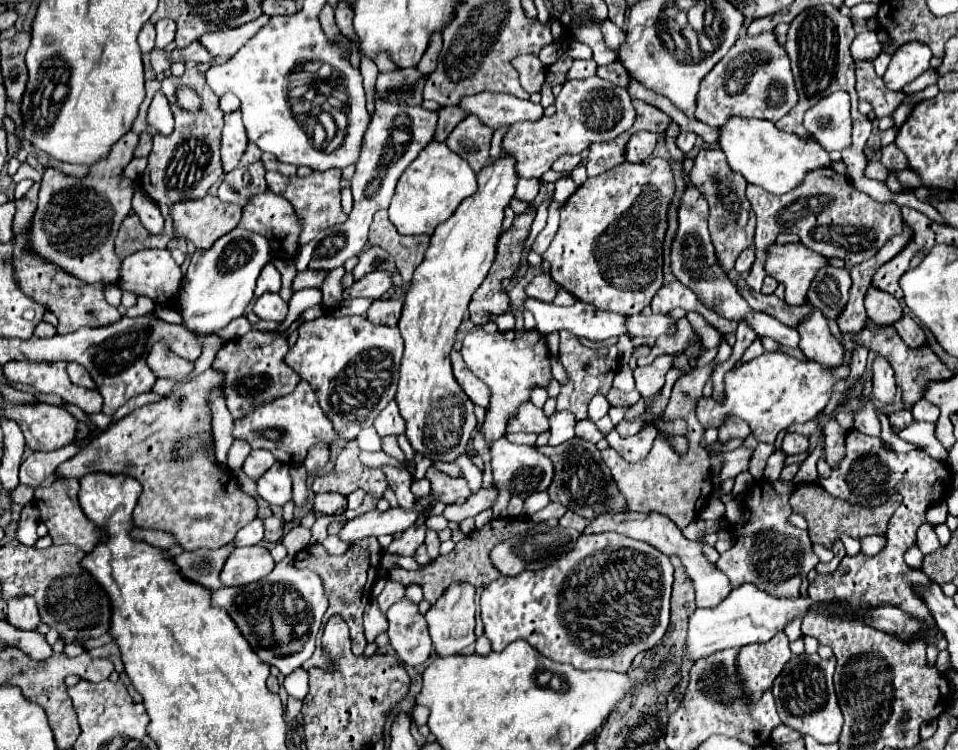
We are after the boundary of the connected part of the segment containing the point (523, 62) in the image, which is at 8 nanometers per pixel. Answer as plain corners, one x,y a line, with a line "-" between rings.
520,55
512,60
512,65
519,73
519,80
528,93
540,93
544,85
544,65
534,55

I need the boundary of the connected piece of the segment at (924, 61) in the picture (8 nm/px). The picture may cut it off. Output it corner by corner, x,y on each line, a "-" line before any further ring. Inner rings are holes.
910,41
900,45
894,51
892,61
884,75
886,87
892,91
900,91
906,83
914,81
916,77
920,77
924,71
930,69
930,59
932,59
932,53
924,43

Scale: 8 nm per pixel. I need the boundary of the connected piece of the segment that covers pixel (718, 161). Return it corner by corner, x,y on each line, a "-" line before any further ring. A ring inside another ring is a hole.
720,147
700,149
700,153
694,159
694,167
690,171
690,181
700,189
704,199
710,203
710,235
712,243
716,247
718,261
722,269
730,271
734,267
736,257
748,249
754,241
754,229
756,229
756,217
752,213
752,207
746,199
746,179
740,173
734,173
724,157
724,151

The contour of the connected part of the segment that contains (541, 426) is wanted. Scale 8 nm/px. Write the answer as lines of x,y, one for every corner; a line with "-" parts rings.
528,401
520,405
518,415
508,423
508,433
514,433
514,431
526,431
526,433
536,433
536,435
546,433
550,431
548,417
544,415
542,409
538,409
536,405

